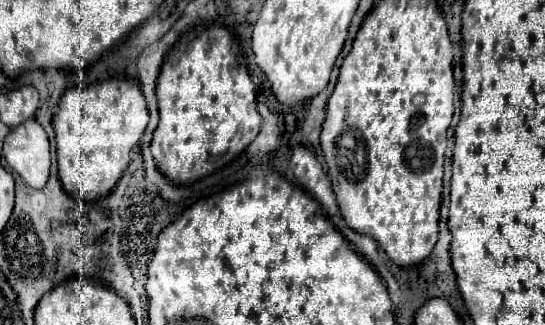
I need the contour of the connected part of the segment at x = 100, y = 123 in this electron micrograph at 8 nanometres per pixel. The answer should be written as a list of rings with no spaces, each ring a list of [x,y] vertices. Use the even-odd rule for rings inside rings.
[[[108,80],[94,86],[70,88],[60,100],[60,110],[54,116],[56,148],[58,148],[58,174],[64,190],[78,202],[98,200],[114,190],[116,182],[122,178],[130,164],[130,152],[140,144],[140,136],[148,124],[146,100],[140,86],[132,80]]]

